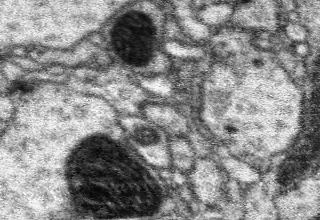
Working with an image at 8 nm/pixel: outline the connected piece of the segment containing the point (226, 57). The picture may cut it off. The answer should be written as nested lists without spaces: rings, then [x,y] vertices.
[[[228,21],[213,29],[207,44],[215,56],[210,73],[204,76],[201,83],[199,118],[216,139],[230,149],[231,156],[255,167],[262,174],[267,173],[272,156],[288,150],[294,144],[296,136],[300,136],[302,132],[302,112],[304,112],[302,88],[294,83],[293,76],[278,63],[274,51],[260,49],[254,45],[254,36],[250,29],[234,27]]]

